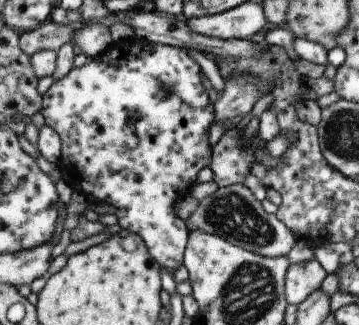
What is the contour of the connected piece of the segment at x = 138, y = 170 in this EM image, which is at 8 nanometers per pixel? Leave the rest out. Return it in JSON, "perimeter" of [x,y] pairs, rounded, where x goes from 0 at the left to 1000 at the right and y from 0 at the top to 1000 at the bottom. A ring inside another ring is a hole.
{"perimeter":[[[365,111],[312,135],[273,172],[256,175],[251,191],[220,209],[201,209],[164,246],[150,246],[136,274],[117,292],[114,338],[109,351],[125,366],[125,385],[136,388],[162,418],[170,443],[170,480],[156,508],[170,551],[209,585],[253,603],[253,615],[295,622],[320,646],[326,692],[343,717],[362,726],[387,726],[418,794],[460,828],[479,849],[493,818],[504,818],[507,791],[521,742],[521,689],[487,665],[482,631],[515,603],[543,554],[554,523],[582,508],[585,455],[577,437],[577,412],[593,378],[593,323],[579,317],[579,292],[568,280],[554,225],[560,212],[515,151],[454,135],[423,135],[401,126],[387,111]]]}

